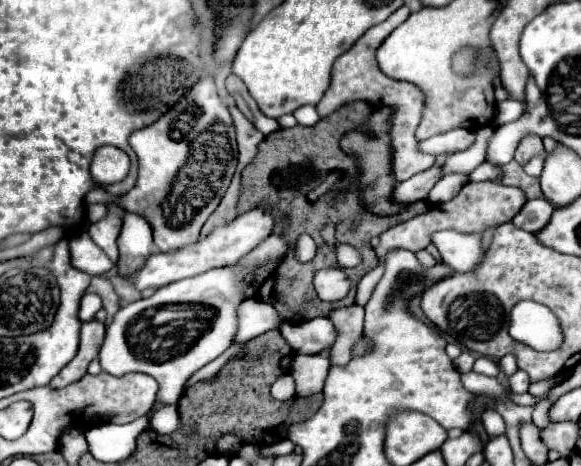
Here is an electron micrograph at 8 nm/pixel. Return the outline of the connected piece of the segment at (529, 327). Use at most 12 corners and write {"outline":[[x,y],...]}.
{"outline":[[521,301],[511,310],[509,334],[535,350],[561,342],[549,308]]}

